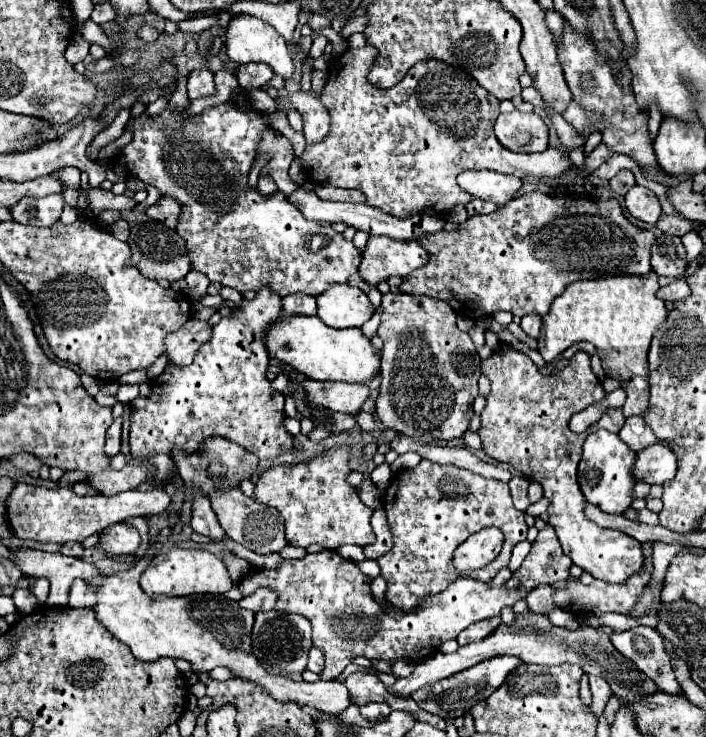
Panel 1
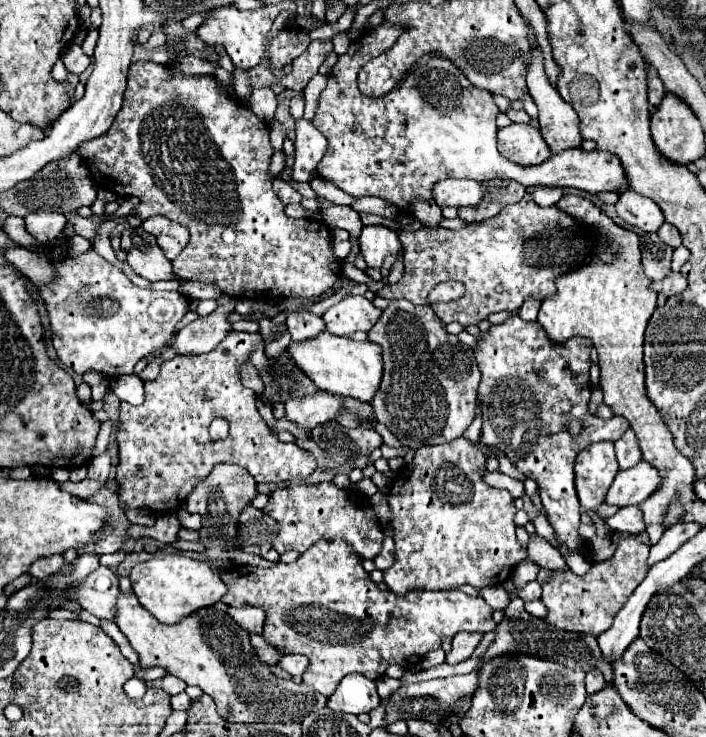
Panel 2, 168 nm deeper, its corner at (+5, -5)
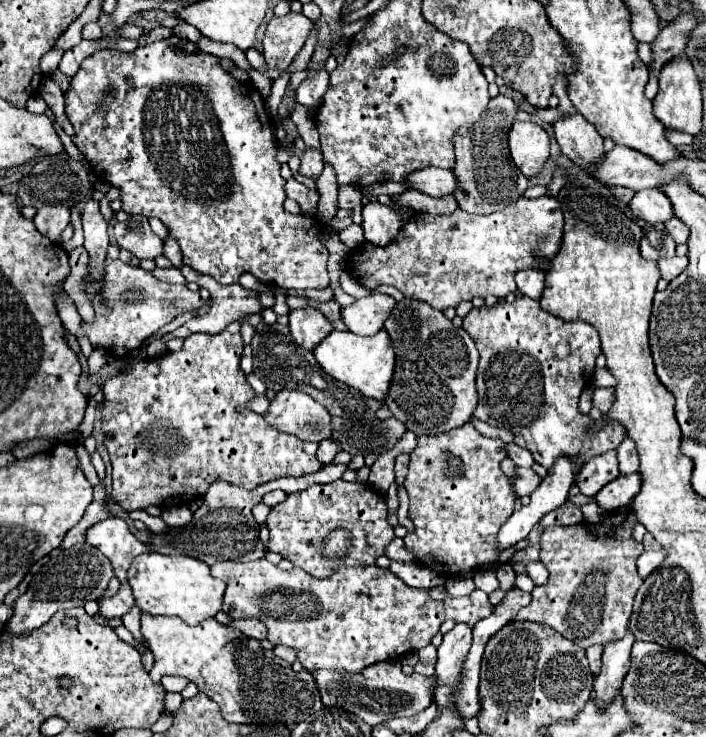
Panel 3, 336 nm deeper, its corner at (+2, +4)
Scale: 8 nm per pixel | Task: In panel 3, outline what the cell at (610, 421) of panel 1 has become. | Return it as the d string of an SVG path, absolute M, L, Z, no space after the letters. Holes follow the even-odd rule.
M519 296L513 302L473 308L463 318L463 328L475 340L481 356L477 368L479 404L473 414L475 418L491 426L509 428L515 434L515 442L521 442L521 446L533 454L535 462L543 464L545 468L551 468L557 456L569 456L579 464L585 464L589 458L607 450L615 450L621 444L625 430L617 422L607 424L597 436L589 436L589 424L593 420L587 414L581 414L577 408L579 396L585 388L585 376L593 376L595 358L601 354L599 334L591 324L583 320L565 322L541 310L537 300Z

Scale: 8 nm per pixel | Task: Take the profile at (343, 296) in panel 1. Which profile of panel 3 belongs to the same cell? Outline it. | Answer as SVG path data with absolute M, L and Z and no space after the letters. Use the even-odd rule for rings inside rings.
M369 294L365 298L355 300L355 304L341 310L345 326L359 336L373 336L377 334L385 320L391 316L391 310L395 308L395 300L387 294Z

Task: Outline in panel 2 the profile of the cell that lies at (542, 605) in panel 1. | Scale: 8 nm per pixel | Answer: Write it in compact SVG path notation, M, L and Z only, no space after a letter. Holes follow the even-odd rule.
M532 581L532 583L524 585L524 587L520 587L516 593L518 593L518 597L520 597L524 603L530 603L530 601L540 599L542 587L540 587L540 583L538 583L538 581Z

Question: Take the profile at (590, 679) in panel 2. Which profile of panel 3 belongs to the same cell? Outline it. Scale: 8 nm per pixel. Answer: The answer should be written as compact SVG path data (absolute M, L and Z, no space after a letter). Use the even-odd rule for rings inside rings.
M589 646L587 648L587 658L589 658L589 666L591 672L597 676L601 670L601 654L603 654L603 646Z

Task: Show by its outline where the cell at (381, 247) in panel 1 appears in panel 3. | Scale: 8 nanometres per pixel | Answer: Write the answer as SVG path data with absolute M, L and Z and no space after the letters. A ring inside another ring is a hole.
M369 202L363 208L363 230L365 230L365 240L377 246L387 246L393 242L397 232L401 230L403 220L399 214L385 204L379 202Z

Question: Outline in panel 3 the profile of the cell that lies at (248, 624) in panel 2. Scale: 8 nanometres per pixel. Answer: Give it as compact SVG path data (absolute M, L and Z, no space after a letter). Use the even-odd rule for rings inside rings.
M233 620L231 626L235 630L239 630L243 636L247 638L257 638L257 640L263 640L267 638L267 630L265 630L265 624L259 622L259 620Z

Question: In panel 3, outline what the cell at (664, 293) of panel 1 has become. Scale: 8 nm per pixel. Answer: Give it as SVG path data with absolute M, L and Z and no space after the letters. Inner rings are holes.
M673 256L673 258L661 258L657 260L661 276L671 282L675 276L679 276L687 268L687 256Z

